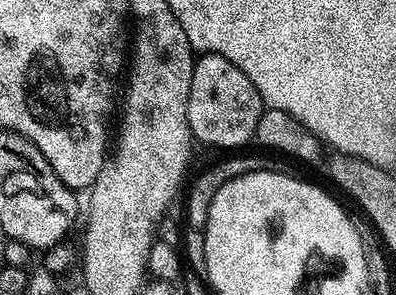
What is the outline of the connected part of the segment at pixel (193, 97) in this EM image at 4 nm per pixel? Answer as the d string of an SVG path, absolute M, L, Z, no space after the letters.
M203 54L196 59L193 70L193 82L189 86L187 99L187 121L192 137L203 144L212 144L215 148L239 150L243 143L255 135L255 127L261 118L265 105L259 91L229 62L220 56Z

